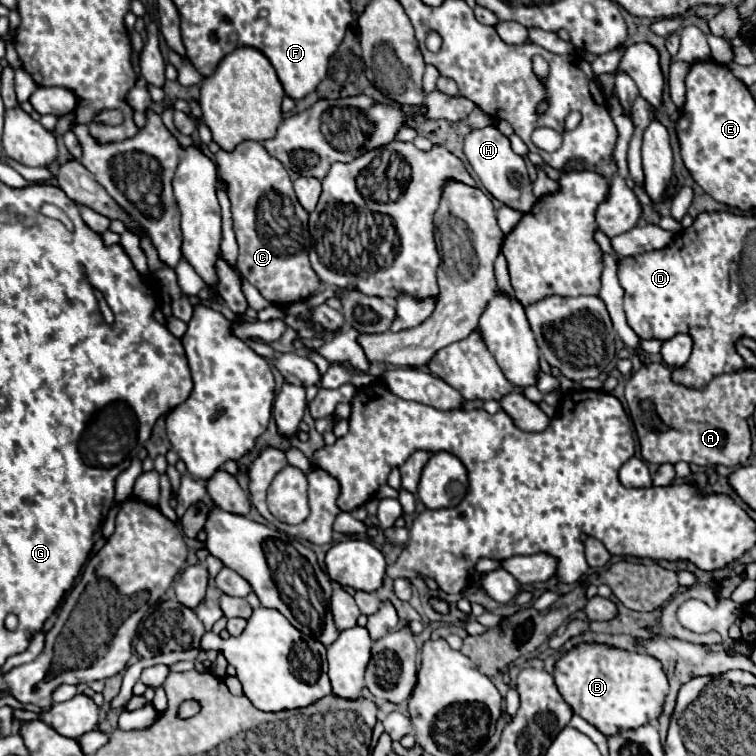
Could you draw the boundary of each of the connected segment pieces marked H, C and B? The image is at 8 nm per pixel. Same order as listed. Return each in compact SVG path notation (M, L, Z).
M487 125L483 129L473 129L467 137L465 137L465 147L463 147L467 161L471 163L473 171L477 173L477 177L481 179L483 187L497 197L501 203L517 209L517 211L531 211L531 207L535 205L535 197L531 193L531 181L527 175L527 167L523 157L519 157L513 149L509 139L495 127L495 125Z
M243 141L233 151L217 151L219 177L229 185L233 229L239 243L237 269L261 295L277 305L289 305L311 297L319 279L309 263L307 211L299 205L287 169L271 157L259 141Z
M577 645L555 663L555 683L563 699L577 715L595 725L603 735L621 729L635 729L659 717L669 691L661 663L635 651L611 649L605 645Z

